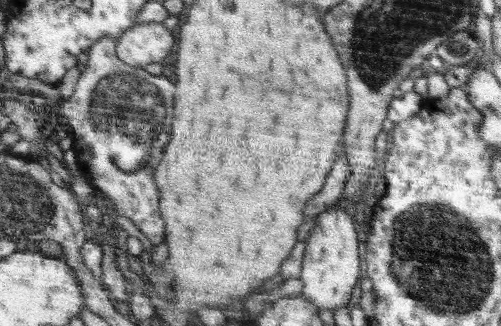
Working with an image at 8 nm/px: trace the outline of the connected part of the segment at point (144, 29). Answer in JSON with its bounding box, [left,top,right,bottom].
[117,22,174,66]

